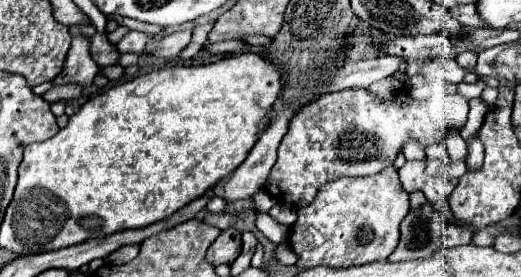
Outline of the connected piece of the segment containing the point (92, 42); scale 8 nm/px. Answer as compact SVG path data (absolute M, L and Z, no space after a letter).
M95 33L93 37L89 37L89 51L91 51L91 59L99 67L115 65L117 57L119 57L119 51L115 49L115 45L111 45L107 41L107 37L103 33Z

